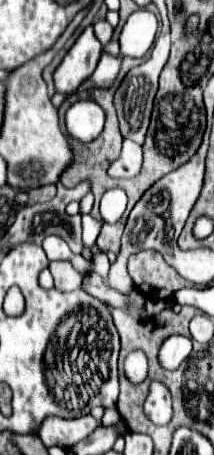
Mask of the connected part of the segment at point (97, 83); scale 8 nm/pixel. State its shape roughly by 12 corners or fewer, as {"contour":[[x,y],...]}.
{"contour":[[104,52],[94,74],[76,88],[110,88],[118,78],[122,56]]}

